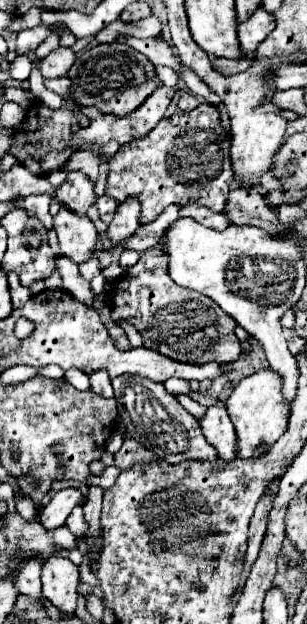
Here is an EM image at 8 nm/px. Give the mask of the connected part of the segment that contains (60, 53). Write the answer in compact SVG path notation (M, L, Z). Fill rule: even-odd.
M57 48L41 60L41 74L43 78L61 78L67 76L71 64L75 64L75 52L71 48Z

